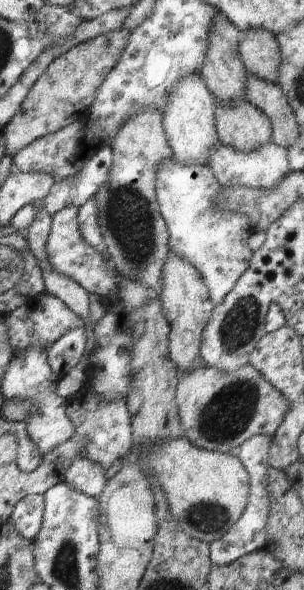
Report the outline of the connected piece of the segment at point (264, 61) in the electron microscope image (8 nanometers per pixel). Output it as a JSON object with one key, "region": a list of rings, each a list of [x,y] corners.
{"region":[[[258,28],[242,33],[237,53],[249,75],[277,85],[280,51],[272,33]]]}

